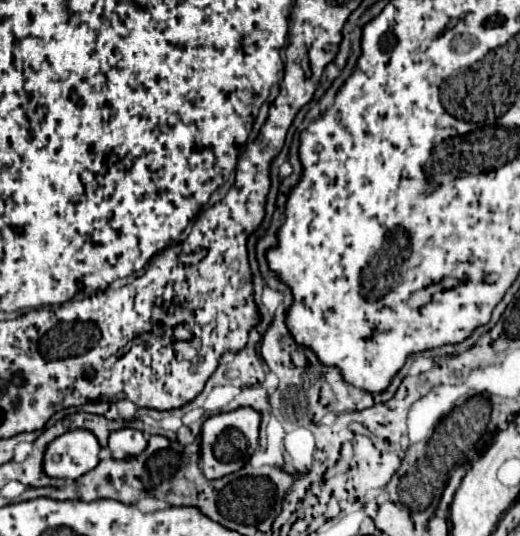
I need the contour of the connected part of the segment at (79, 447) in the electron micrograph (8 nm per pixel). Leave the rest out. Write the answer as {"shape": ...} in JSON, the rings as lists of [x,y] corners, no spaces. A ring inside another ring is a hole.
{"shape":[[[75,429],[53,439],[43,457],[43,471],[49,477],[79,479],[99,463],[99,443],[91,431]]]}

